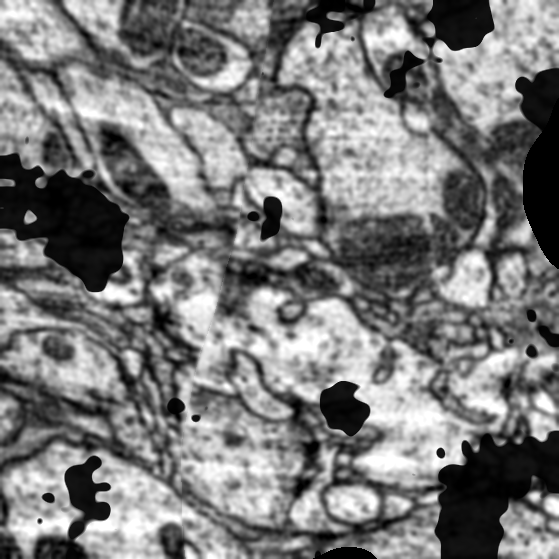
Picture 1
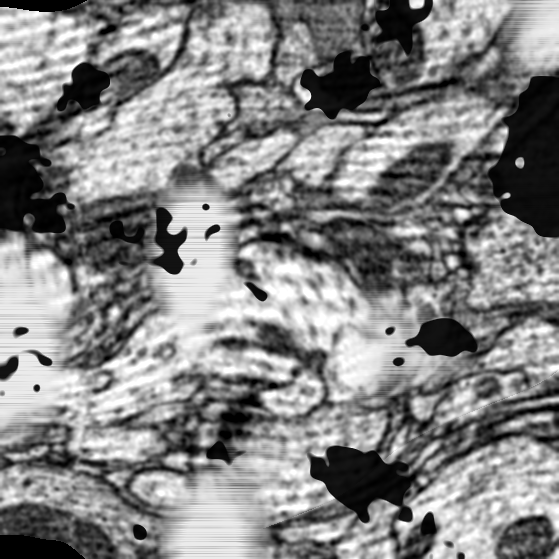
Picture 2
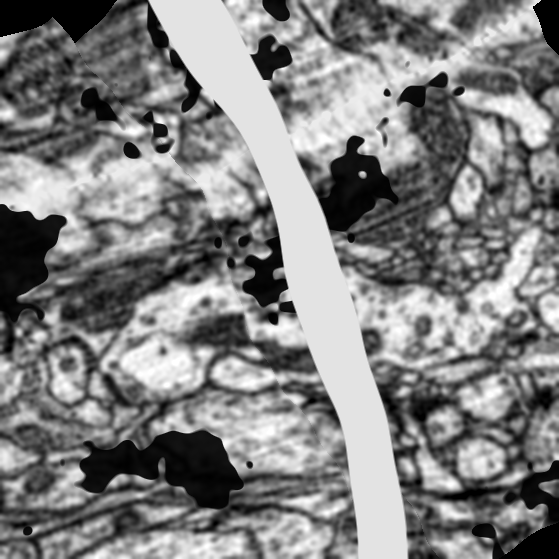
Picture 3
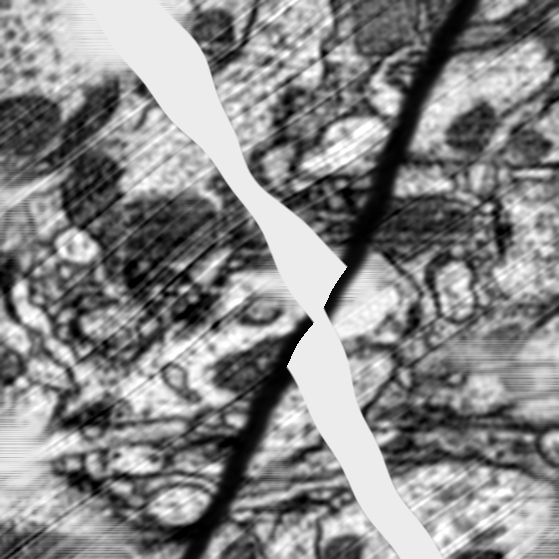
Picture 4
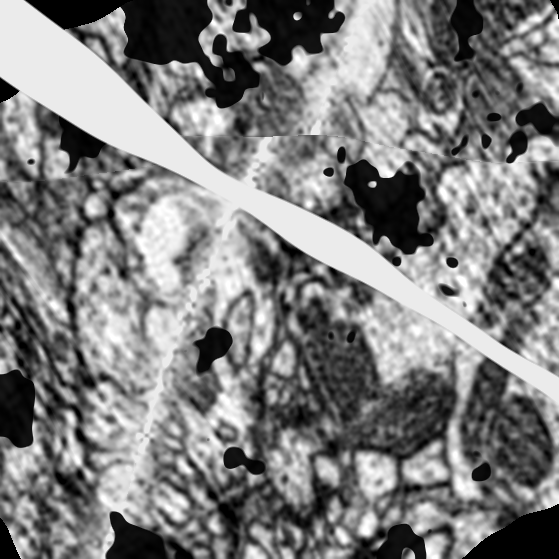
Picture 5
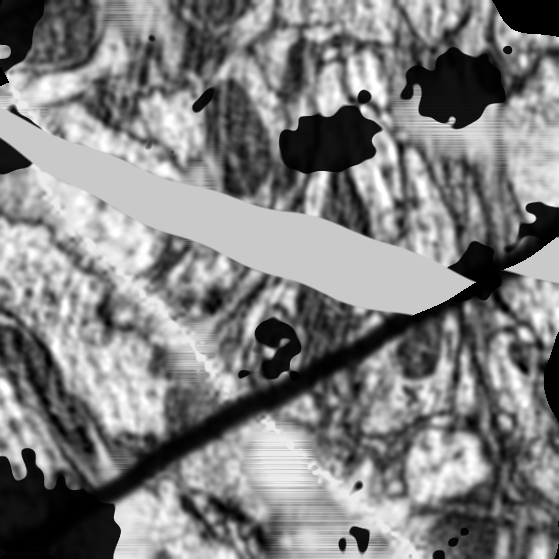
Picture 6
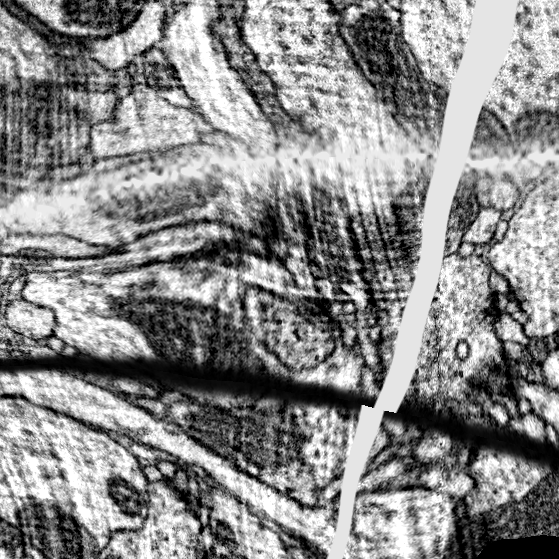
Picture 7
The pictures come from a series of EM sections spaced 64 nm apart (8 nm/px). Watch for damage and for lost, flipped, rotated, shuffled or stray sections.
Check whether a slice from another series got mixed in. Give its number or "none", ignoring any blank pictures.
none

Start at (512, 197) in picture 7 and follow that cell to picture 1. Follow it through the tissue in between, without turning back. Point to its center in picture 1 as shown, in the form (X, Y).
(509, 269)

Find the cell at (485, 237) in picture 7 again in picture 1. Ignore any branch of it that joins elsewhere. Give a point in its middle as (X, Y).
(470, 278)

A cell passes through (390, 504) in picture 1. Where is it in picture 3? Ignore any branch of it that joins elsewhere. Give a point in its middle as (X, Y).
(496, 434)

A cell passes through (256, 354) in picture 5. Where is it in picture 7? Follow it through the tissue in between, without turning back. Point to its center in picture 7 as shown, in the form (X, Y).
(152, 333)

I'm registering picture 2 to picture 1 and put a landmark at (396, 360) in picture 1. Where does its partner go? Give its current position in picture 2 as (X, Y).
(149, 338)

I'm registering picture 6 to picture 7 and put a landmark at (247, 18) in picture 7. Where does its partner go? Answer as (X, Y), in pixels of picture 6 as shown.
(24, 230)

